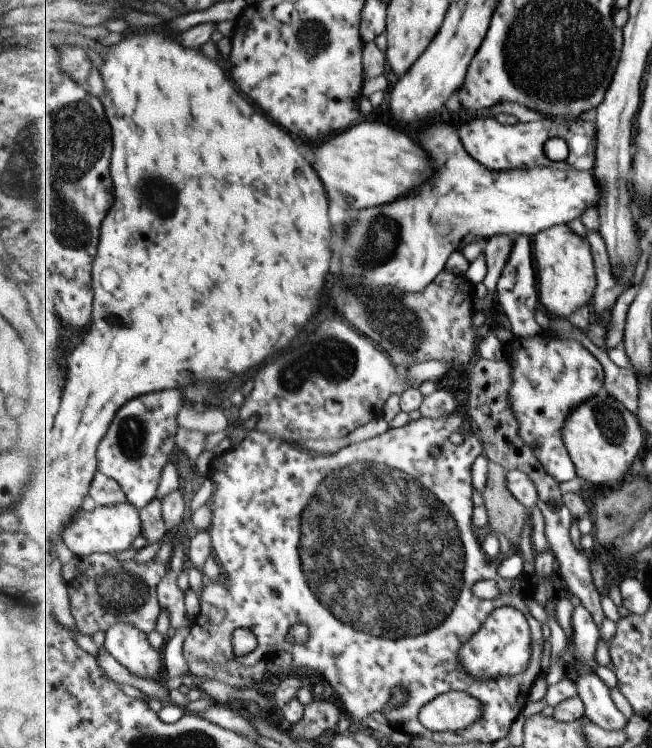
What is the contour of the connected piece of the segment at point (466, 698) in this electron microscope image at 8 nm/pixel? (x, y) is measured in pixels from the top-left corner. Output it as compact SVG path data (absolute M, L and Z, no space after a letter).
M450 691L437 696L420 713L420 721L433 732L452 731L473 726L483 716L483 704L465 691Z

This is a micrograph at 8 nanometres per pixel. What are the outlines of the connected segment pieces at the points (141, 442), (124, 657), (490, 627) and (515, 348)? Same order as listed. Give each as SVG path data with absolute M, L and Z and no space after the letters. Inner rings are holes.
M170 389L145 394L127 402L119 410L102 445L98 449L98 471L117 480L126 492L127 501L143 510L155 500L163 468L175 452L175 434L179 428L179 410L185 404L183 391Z
M115 622L105 631L107 652L133 674L143 678L157 678L163 672L163 655L153 648L148 634L129 624Z
M514 607L495 610L481 630L459 650L459 664L477 680L497 680L527 670L533 656L533 636L525 614Z
M548 331L533 338L514 337L504 350L506 360L513 366L515 382L509 400L519 420L521 438L535 448L535 456L557 482L577 478L579 470L563 442L563 430L571 410L604 389L606 375L601 362L581 342L557 338Z

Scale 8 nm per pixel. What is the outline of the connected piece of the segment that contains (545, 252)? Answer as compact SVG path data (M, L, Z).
M566 226L546 229L535 236L535 263L539 270L539 296L546 312L567 319L585 304L590 307L597 288L597 268L587 238L577 236Z

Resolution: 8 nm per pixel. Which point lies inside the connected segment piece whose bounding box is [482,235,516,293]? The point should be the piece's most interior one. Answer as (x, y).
(498, 249)

